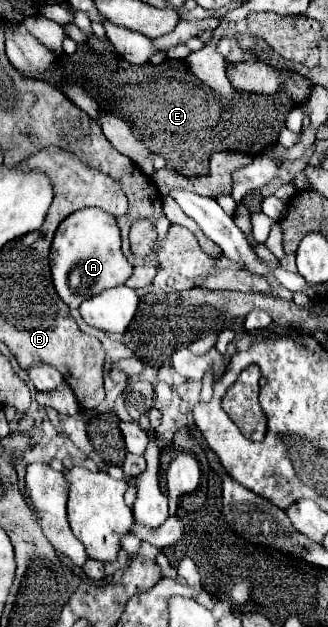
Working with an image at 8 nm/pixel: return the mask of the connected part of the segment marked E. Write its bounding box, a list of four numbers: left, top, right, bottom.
[53,44,295,178]

